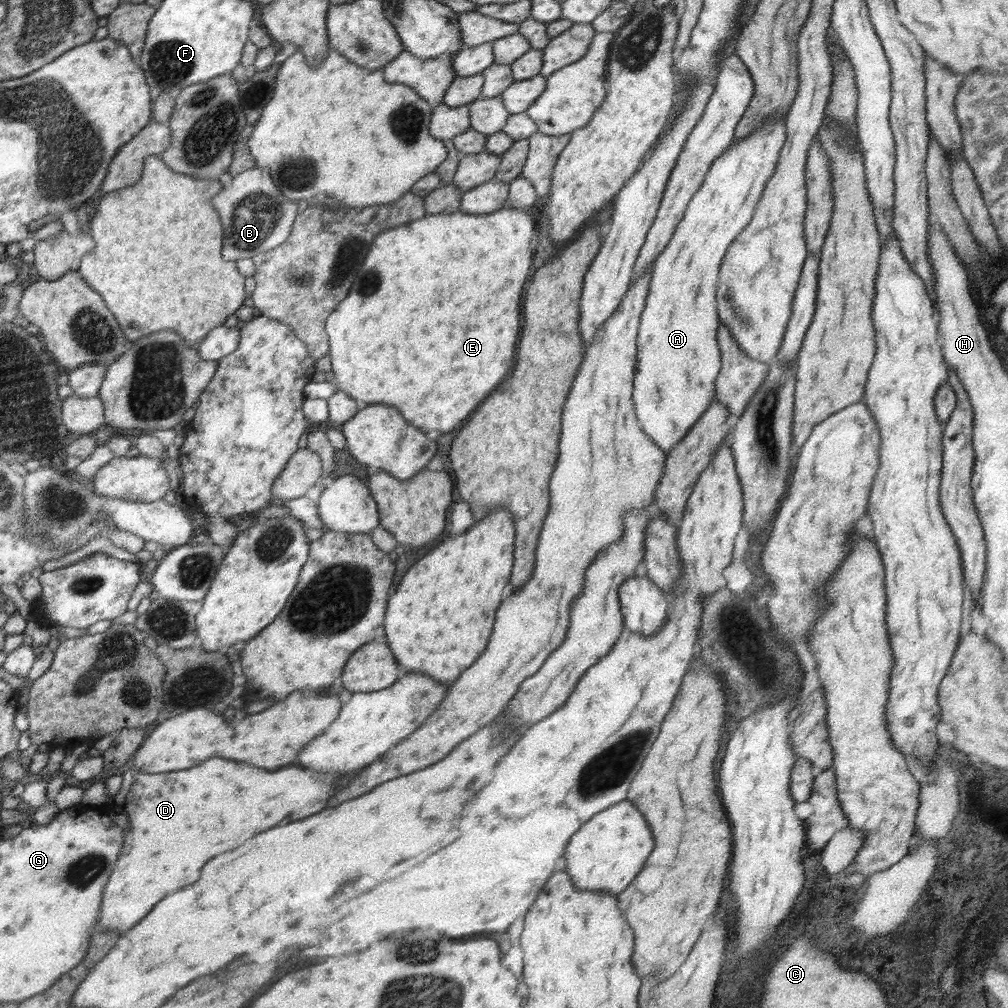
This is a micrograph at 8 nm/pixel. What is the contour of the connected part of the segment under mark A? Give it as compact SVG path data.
M787 112L767 116L757 132L731 143L712 163L702 186L690 199L675 234L651 270L652 283L645 302L645 311L641 315L640 334L637 335L637 374L633 404L636 406L641 427L665 454L686 436L715 400L715 381L722 368L717 341L720 322L716 314L719 269L730 243L750 224L765 184L774 174L779 152L787 137L786 115Z

